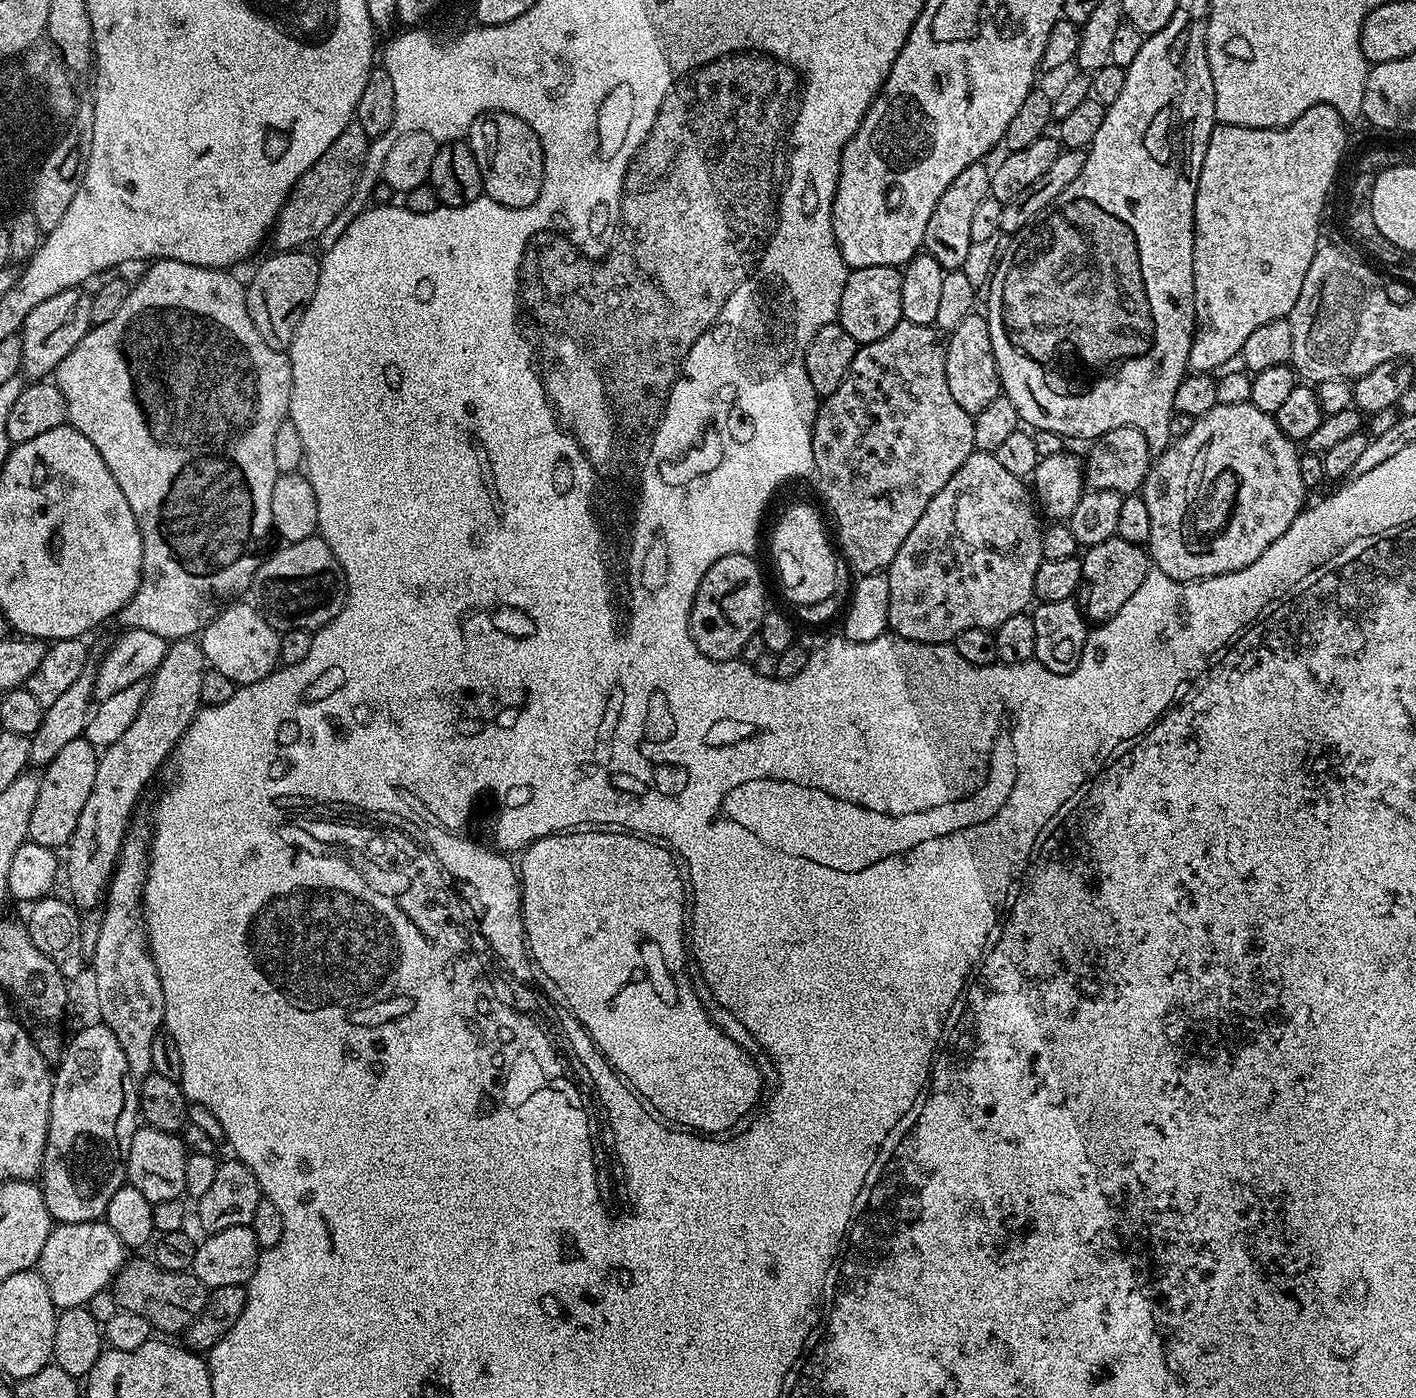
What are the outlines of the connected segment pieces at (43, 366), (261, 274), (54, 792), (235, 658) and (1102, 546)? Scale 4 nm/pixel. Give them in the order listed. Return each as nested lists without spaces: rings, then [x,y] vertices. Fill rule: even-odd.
[[[83,287],[66,288],[64,291],[38,302],[30,314],[26,314],[26,322],[18,335],[22,342],[22,362],[20,367],[29,381],[40,382],[51,377],[56,368],[82,342],[92,323],[92,298]]]
[[[308,250],[276,252],[269,260],[264,260],[256,268],[252,281],[246,284],[246,306],[250,310],[250,322],[254,322],[254,330],[262,334],[262,342],[266,346],[274,346],[274,350],[287,352],[294,342],[294,334],[298,334],[298,322],[302,322],[302,314],[306,314],[306,306],[310,306],[310,298],[314,298],[314,290],[318,290],[320,262]]]
[[[85,738],[66,742],[58,754],[43,769],[40,776],[38,802],[34,802],[34,814],[30,814],[28,840],[38,846],[46,846],[60,850],[67,845],[78,826],[78,816],[82,814],[82,806],[86,806],[86,798],[90,798],[90,790],[94,790],[94,774],[98,748]]]
[[[233,602],[228,607],[221,608],[220,613],[198,636],[207,667],[218,674],[226,674],[226,678],[238,686],[266,678],[280,664],[280,632],[272,627],[259,607],[244,603]]]
[[[1114,535],[1106,542],[1098,542],[1092,548],[1087,549],[1083,553],[1080,565],[1082,578],[1078,593],[1079,607],[1089,621],[1103,622],[1114,618],[1114,614],[1118,614],[1118,610],[1126,606],[1134,590],[1142,586],[1142,582],[1150,571],[1150,557],[1141,545],[1131,544]]]

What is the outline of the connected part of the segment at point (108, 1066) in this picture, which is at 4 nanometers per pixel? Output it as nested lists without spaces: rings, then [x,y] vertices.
[[[102,1022],[88,1024],[73,1040],[69,1039],[59,1053],[60,1065],[55,1065],[52,1077],[52,1097],[50,1098],[50,1126],[48,1127],[48,1145],[44,1151],[44,1166],[42,1169],[42,1187],[46,1206],[50,1210],[53,1221],[61,1224],[77,1224],[78,1222],[90,1222],[101,1219],[104,1211],[110,1206],[110,1198],[114,1198],[114,1190],[118,1190],[128,1179],[128,1155],[130,1154],[130,1142],[134,1138],[140,1116],[140,1097],[138,1095],[137,1081],[132,1079],[130,1066],[126,1066],[126,1054],[122,1054],[122,1046],[118,1038],[114,1038],[114,1030],[110,1030]]]

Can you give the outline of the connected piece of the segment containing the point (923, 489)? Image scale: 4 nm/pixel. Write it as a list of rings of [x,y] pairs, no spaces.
[[[905,319],[900,320],[898,326],[894,326],[894,330],[890,330],[890,334],[886,334],[886,338],[878,338],[878,342],[859,345],[854,354],[854,362],[850,362],[850,370],[846,374],[846,378],[842,378],[842,386],[838,386],[838,390],[834,390],[834,394],[825,396],[819,401],[816,409],[816,421],[812,427],[814,476],[815,479],[820,479],[820,492],[824,495],[824,500],[828,503],[833,518],[836,519],[836,532],[840,535],[839,551],[842,553],[843,559],[844,556],[848,559],[849,566],[856,571],[856,574],[883,573],[887,570],[890,562],[894,562],[894,554],[898,554],[898,546],[902,546],[902,542],[906,542],[906,534],[910,534],[910,530],[914,530],[918,518],[922,518],[926,506],[930,506],[930,498],[934,498],[934,494],[938,494],[938,490],[942,490],[942,486],[946,486],[946,482],[950,482],[950,478],[954,478],[954,470],[958,470],[958,466],[962,466],[962,462],[966,462],[966,458],[970,458],[970,454],[977,451],[974,442],[976,421],[973,413],[962,410],[962,406],[958,406],[958,401],[950,395],[950,385],[946,382],[945,347],[946,344],[941,333],[933,325],[919,324]]]

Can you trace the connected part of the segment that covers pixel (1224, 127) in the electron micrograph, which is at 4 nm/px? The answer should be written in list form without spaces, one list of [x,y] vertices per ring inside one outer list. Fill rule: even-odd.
[[[1319,104],[1318,106],[1310,106],[1310,110],[1306,110],[1306,114],[1302,114],[1287,128],[1243,128],[1242,126],[1230,126],[1229,124],[1220,124],[1213,128],[1210,134],[1210,142],[1206,146],[1206,158],[1202,162],[1202,174],[1198,178],[1198,190],[1194,198],[1194,298],[1196,299],[1196,326],[1192,334],[1192,345],[1190,346],[1190,354],[1188,355],[1188,367],[1192,372],[1215,373],[1217,370],[1223,369],[1233,359],[1239,357],[1242,346],[1246,346],[1246,338],[1250,338],[1253,330],[1258,330],[1258,326],[1266,326],[1266,322],[1271,320],[1282,320],[1291,312],[1294,302],[1298,302],[1298,290],[1302,290],[1302,277],[1304,277],[1304,268],[1308,268],[1310,258],[1312,257],[1312,236],[1316,236],[1316,223],[1318,222],[1318,213],[1320,213],[1320,200],[1326,198],[1326,189],[1328,189],[1328,180],[1332,180],[1334,170],[1336,168],[1336,156],[1340,156],[1342,145],[1344,144],[1344,135],[1348,133],[1345,117],[1338,114],[1338,110],[1334,110],[1334,106],[1329,104]]]

